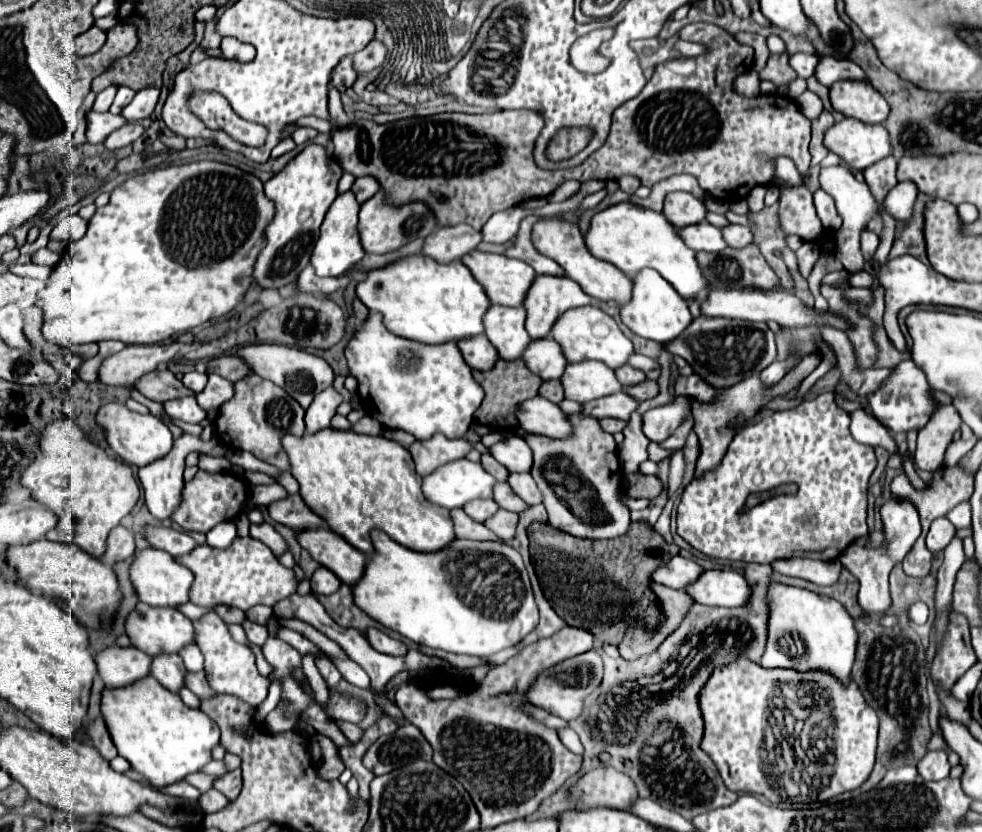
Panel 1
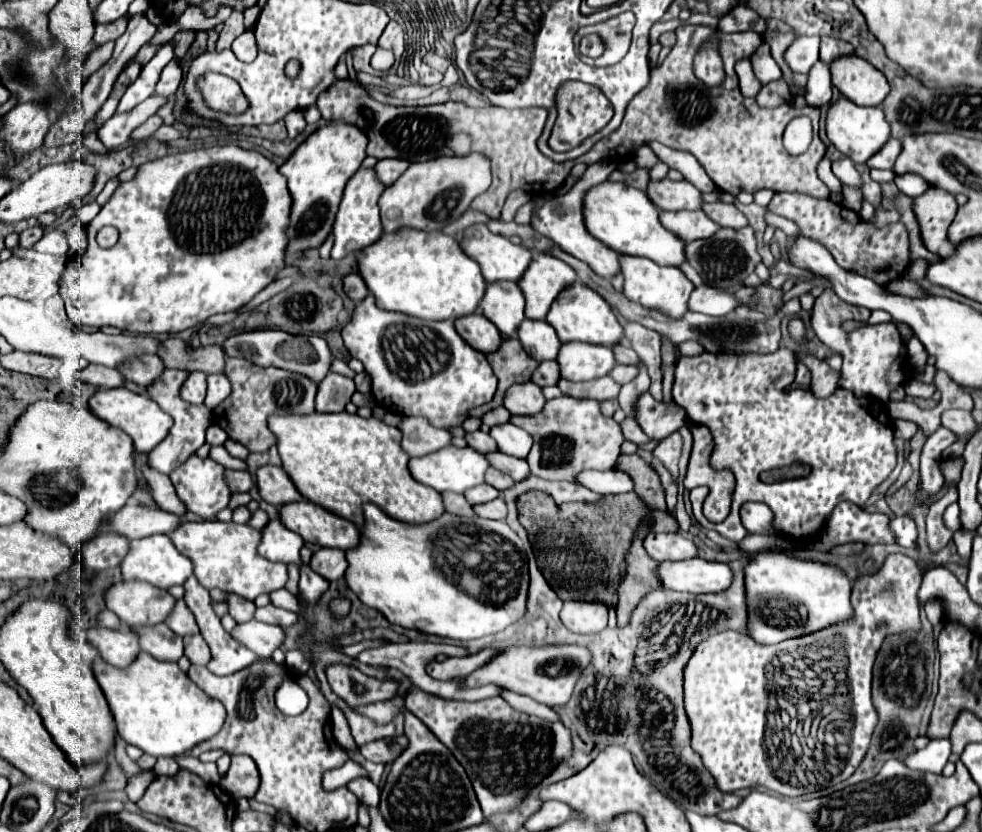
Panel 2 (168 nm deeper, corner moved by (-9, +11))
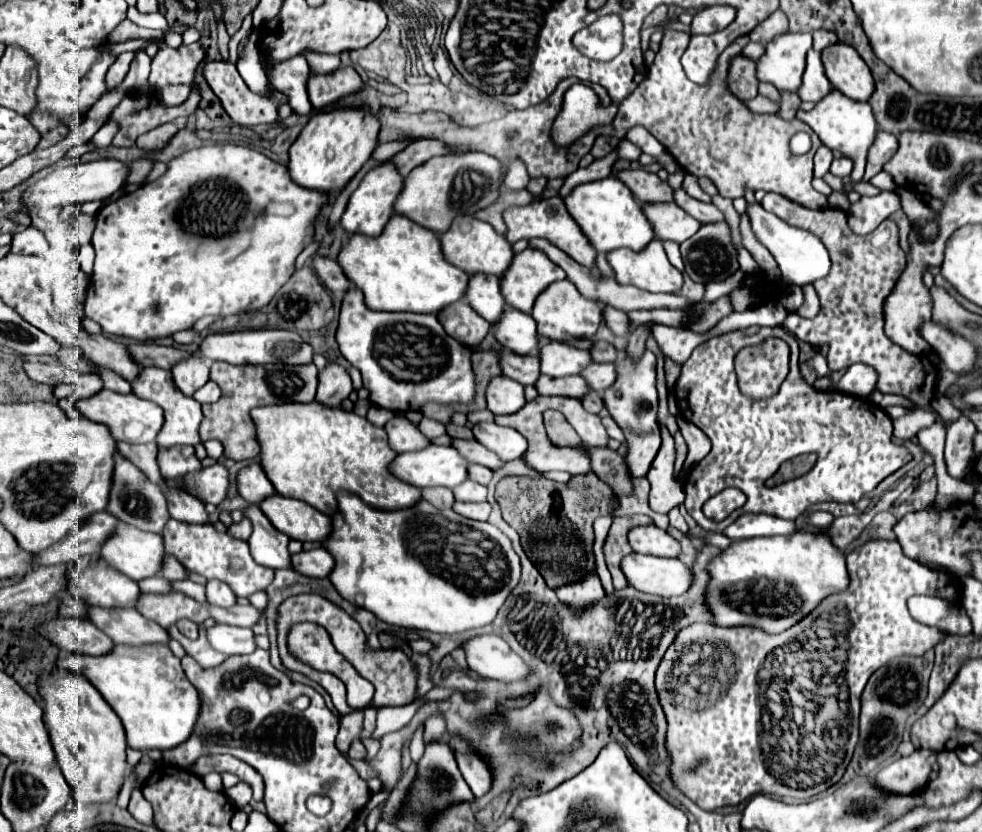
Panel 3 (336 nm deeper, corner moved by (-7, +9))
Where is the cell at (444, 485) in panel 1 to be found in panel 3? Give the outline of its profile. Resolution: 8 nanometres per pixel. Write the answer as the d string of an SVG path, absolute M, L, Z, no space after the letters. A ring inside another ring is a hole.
M429 445L425 451L397 455L389 465L391 475L419 489L423 487L457 487L467 479L469 463L457 449L445 445Z

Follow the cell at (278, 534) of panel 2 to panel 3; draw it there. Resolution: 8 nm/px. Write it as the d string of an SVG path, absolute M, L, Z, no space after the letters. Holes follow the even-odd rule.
M249 505L247 509L243 509L243 517L247 517L253 525L253 533L247 539L253 559L263 567L289 569L291 567L289 561L291 555L287 551L289 537L277 531L257 505Z

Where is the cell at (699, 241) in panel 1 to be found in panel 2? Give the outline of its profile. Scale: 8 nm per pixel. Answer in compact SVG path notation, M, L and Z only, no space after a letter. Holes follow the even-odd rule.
M661 211L659 219L669 231L673 231L675 235L679 235L681 239L687 239L687 241L713 237L721 229L703 211L675 211L675 213Z

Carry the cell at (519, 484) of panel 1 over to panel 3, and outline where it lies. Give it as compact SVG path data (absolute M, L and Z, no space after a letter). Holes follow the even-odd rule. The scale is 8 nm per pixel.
M451 439L451 445L455 449L459 449L459 453L469 463L479 463L479 465L485 465L489 469L495 469L495 467L501 467L503 465L503 461L493 451L489 451L487 447L483 447L475 439Z

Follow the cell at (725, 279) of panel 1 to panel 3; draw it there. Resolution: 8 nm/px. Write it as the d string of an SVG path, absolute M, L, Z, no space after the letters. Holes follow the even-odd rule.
M707 223L701 225L697 235L689 237L685 243L681 243L681 255L685 263L685 273L697 281L697 283L711 283L711 281L723 281L729 275L733 275L739 269L737 263L737 251L731 241L731 233L727 223Z

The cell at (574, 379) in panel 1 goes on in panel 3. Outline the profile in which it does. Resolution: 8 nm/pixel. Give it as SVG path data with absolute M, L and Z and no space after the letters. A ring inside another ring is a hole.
M553 341L541 349L539 363L541 373L549 377L567 377L567 375L579 375L581 369L585 369L591 363L591 355L589 351Z

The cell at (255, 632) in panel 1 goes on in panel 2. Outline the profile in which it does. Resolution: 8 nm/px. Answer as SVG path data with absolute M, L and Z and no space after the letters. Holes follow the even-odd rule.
M229 593L227 605L229 605L229 615L237 623L247 623L247 621L253 619L253 613L255 613L255 603L253 601L247 601L243 597L237 597L237 595Z

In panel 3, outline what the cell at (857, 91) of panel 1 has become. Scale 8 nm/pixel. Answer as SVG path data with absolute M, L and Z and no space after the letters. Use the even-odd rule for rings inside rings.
M835 43L821 51L821 61L829 83L855 101L867 101L875 83L867 63L847 43Z

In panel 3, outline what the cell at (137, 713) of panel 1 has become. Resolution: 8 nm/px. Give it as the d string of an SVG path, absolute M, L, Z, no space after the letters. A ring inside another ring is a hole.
M153 643L149 647L125 647L125 645L115 645L113 651L109 651L109 655L99 655L99 657L89 657L89 655L81 655L81 653L69 653L63 659L57 659L57 667L59 669L67 669L75 675L83 675L99 693L101 697L105 697L105 701L109 703L109 707L117 713L117 717L121 719L123 727L125 727L125 735L127 735L127 745L131 749L139 749L139 751L147 751L147 749L171 749L181 745L185 739L189 739L193 725L199 717L199 697L197 697L197 689L189 683L189 679L185 677L179 659L173 655L173 651L169 649L169 645L161 647L161 643Z

